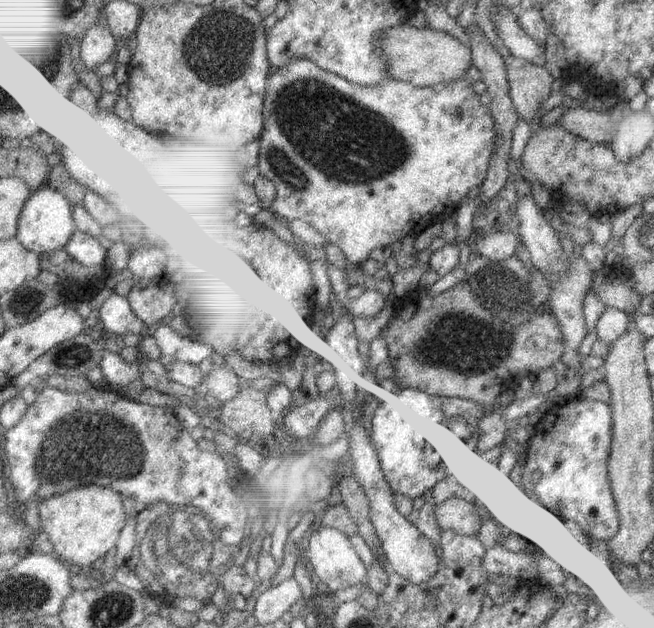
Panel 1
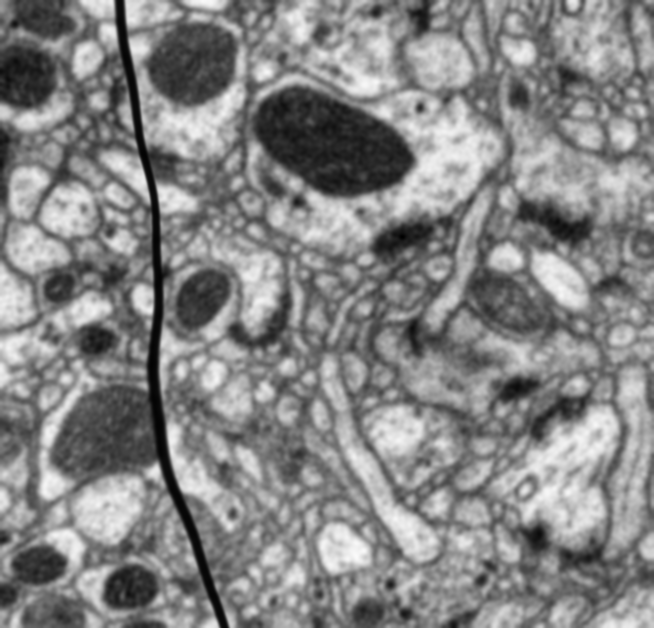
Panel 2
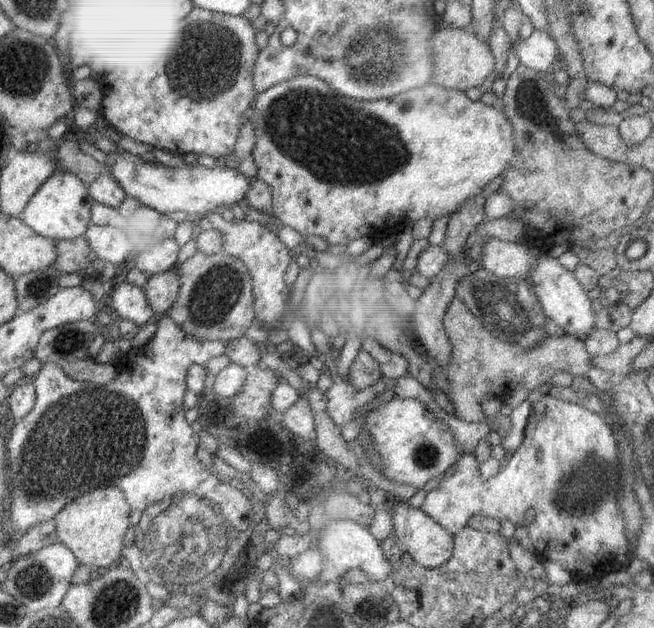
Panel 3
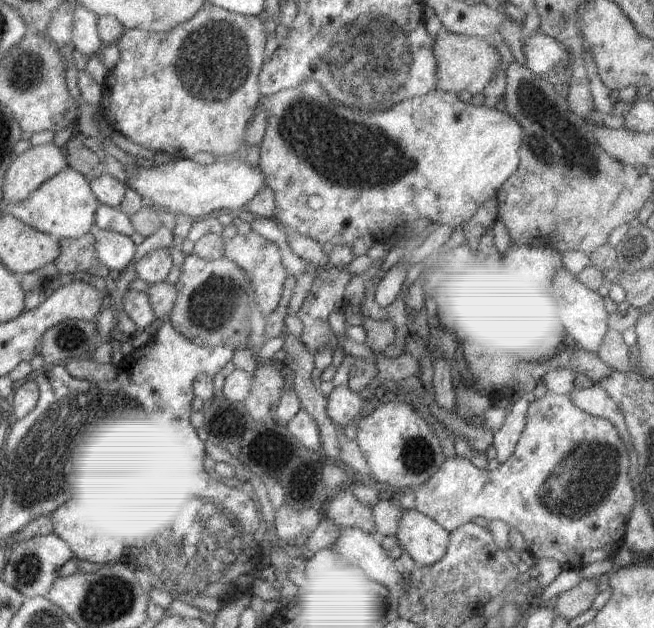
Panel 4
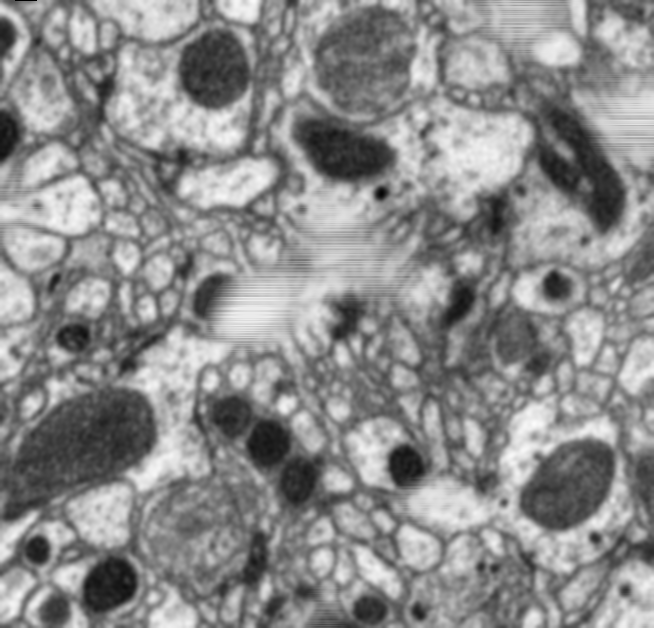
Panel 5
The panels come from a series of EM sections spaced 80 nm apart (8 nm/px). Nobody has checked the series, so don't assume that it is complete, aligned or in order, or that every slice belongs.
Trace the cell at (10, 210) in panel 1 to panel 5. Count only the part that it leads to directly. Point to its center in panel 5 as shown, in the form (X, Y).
(55, 160)

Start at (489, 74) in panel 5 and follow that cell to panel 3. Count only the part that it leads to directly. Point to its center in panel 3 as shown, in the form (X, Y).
(461, 61)

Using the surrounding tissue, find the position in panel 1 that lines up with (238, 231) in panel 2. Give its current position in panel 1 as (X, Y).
(255, 219)

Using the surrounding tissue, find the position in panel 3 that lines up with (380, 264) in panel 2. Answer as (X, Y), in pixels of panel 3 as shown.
(372, 256)

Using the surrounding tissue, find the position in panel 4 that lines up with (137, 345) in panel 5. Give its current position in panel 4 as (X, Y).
(131, 348)

